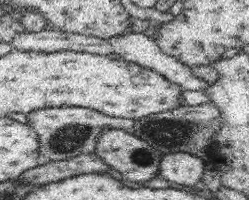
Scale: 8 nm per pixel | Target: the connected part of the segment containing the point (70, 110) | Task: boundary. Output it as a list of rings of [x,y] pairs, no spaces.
[[[48,107],[36,109],[28,113],[26,123],[38,137],[39,155],[42,161],[64,161],[82,154],[92,154],[95,151],[100,130],[105,127],[118,128],[129,131],[134,124],[134,119],[124,117],[110,117],[102,115],[92,109],[84,107]]]

